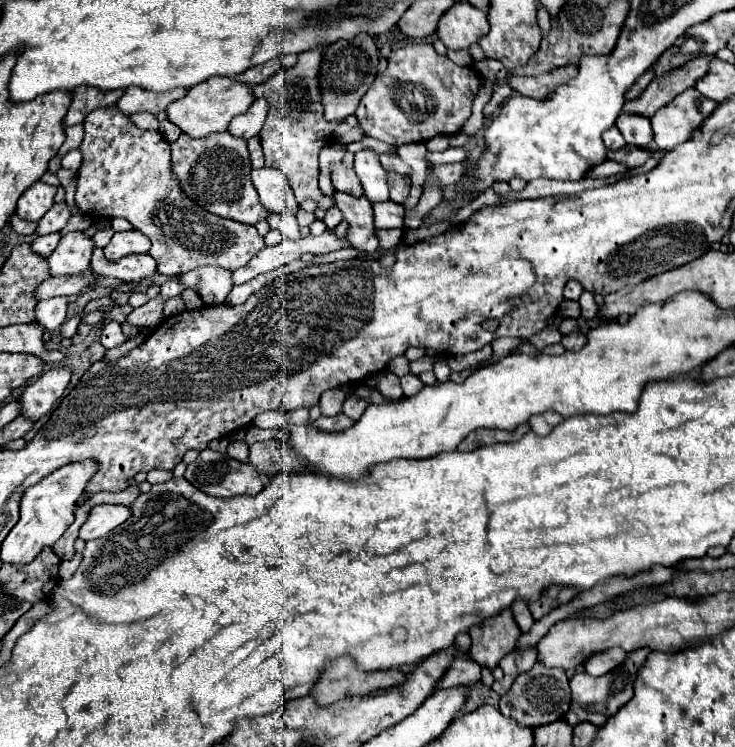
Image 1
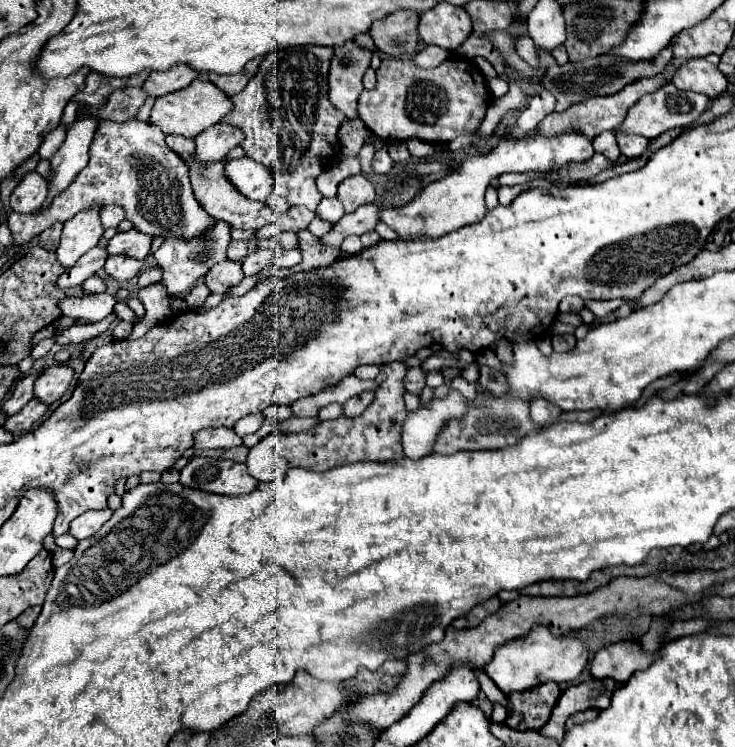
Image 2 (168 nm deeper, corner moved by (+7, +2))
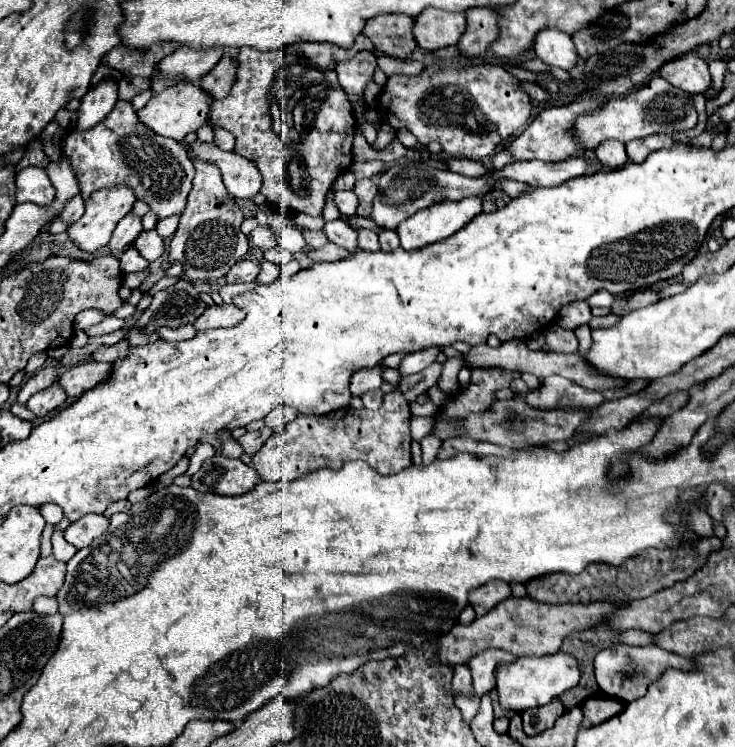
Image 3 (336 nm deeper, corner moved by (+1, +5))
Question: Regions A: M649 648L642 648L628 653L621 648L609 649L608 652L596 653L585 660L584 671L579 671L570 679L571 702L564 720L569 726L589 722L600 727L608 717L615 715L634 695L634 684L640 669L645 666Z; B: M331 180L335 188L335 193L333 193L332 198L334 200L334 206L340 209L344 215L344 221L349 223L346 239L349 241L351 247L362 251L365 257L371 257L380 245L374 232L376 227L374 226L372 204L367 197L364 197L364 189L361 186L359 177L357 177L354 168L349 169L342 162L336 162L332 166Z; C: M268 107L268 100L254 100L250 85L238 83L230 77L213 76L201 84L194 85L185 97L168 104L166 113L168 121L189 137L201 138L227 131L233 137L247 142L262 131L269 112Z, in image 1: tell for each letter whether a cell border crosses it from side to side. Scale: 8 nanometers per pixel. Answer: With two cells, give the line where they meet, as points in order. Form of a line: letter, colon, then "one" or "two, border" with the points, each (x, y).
A: two, border (628, 654), (620, 664), (605, 674), (593, 676), (583, 671)
B: two, border (335, 190), (341, 190), (353, 196), (363, 196)
C: two, border (253, 99), (252, 103), (243, 113), (237, 114), (228, 123), (227, 130)

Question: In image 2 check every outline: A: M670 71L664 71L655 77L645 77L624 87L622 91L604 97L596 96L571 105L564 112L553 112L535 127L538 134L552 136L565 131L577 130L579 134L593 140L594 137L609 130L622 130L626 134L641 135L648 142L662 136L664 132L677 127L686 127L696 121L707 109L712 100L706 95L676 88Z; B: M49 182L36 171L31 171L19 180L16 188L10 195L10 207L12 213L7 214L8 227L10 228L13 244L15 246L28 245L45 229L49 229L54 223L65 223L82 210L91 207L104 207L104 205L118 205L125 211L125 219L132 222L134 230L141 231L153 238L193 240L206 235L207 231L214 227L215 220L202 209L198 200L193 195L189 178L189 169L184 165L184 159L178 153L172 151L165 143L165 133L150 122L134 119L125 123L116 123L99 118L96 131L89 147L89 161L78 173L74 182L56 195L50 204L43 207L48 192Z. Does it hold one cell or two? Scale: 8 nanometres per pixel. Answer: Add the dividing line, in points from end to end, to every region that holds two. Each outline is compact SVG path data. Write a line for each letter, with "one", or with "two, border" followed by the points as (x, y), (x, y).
A: two, border (670, 82), (654, 92), (644, 94), (626, 112), (625, 117), (618, 124), (618, 128)
B: two, border (43, 207), (29, 213), (13, 212)

